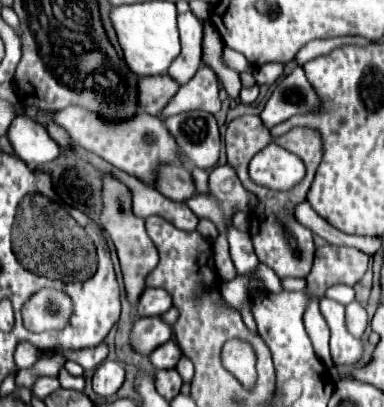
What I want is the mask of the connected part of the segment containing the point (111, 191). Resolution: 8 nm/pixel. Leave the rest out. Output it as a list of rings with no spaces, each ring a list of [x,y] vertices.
[[[104,177],[104,189],[102,189],[102,215],[100,221],[104,225],[104,229],[110,233],[118,257],[120,257],[120,267],[124,273],[124,285],[128,291],[128,299],[130,303],[138,303],[138,297],[142,293],[142,289],[146,287],[146,275],[158,265],[158,251],[154,247],[154,243],[150,241],[150,237],[146,235],[146,227],[144,227],[144,219],[136,217],[132,213],[132,193],[126,185],[118,183],[114,177]]]

